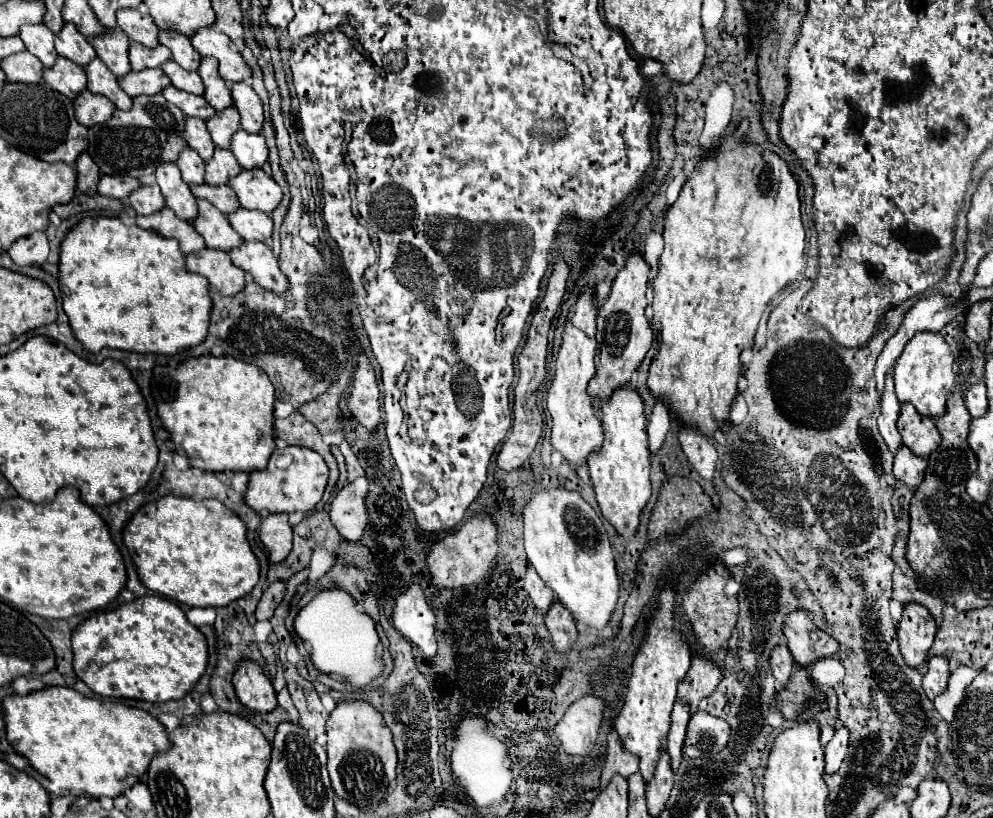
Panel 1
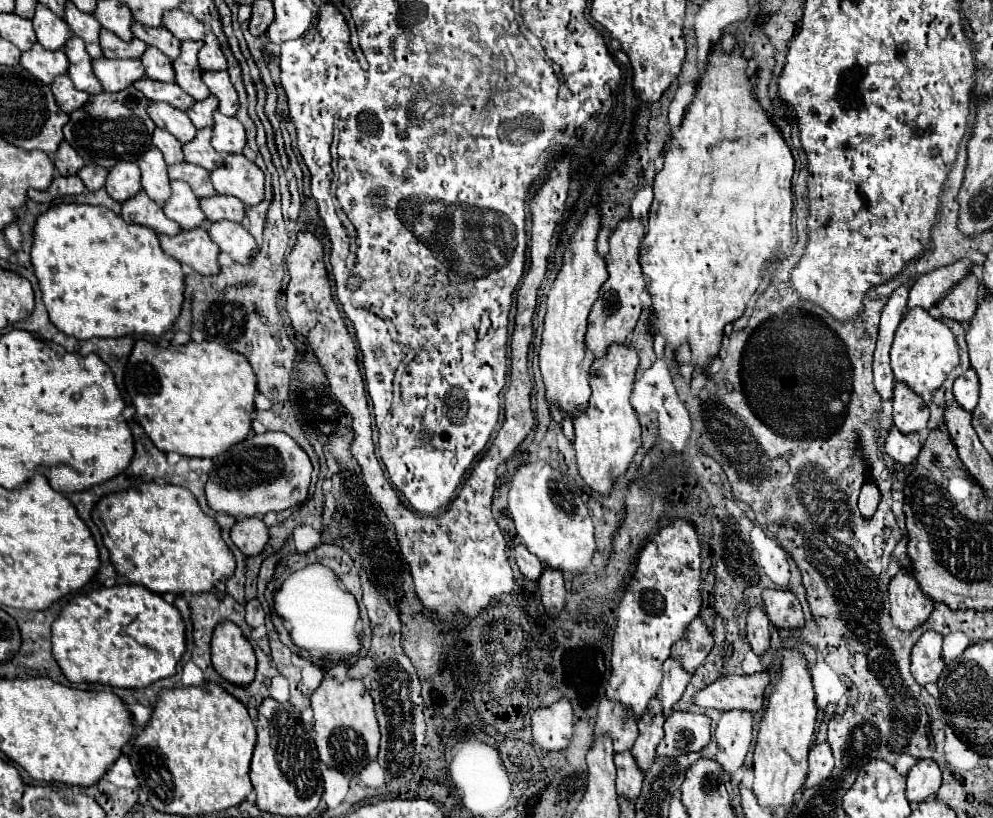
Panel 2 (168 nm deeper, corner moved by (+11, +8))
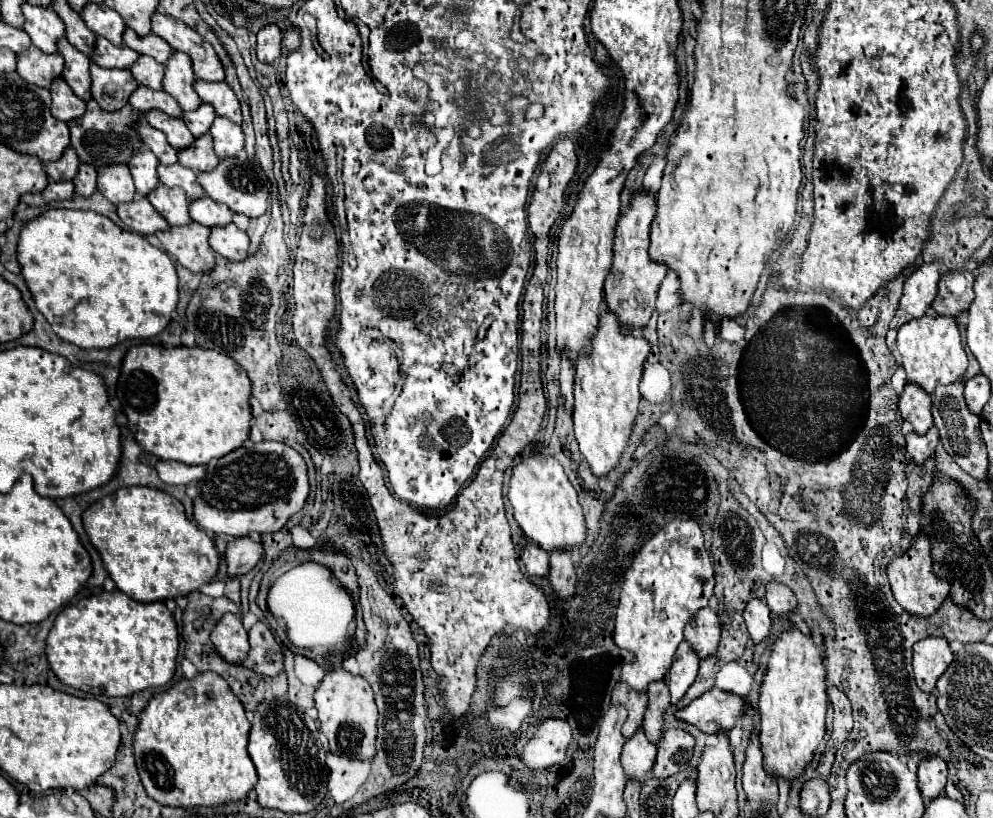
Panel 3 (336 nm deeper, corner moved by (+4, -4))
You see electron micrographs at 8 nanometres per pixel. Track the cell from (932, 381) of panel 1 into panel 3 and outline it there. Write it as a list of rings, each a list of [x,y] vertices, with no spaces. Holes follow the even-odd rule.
[[[924,315],[920,319],[912,319],[898,329],[898,359],[906,369],[908,383],[920,385],[926,393],[932,393],[936,385],[950,385],[962,379],[968,367],[968,357],[960,341],[958,325],[954,317],[930,317]]]

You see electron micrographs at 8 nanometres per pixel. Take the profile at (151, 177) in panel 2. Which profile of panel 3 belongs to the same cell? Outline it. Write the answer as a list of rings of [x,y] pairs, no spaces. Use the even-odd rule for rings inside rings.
[[[142,151],[142,153],[136,153],[128,167],[132,171],[132,177],[134,177],[134,185],[136,185],[136,191],[142,195],[142,197],[148,197],[158,185],[160,185],[160,179],[156,175],[156,169],[158,169],[160,161],[158,157],[152,153],[152,151]]]

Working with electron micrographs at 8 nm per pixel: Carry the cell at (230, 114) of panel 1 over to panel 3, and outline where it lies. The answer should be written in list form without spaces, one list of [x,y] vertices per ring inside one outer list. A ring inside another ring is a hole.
[[[202,103],[200,109],[196,109],[196,111],[184,113],[184,121],[186,121],[186,125],[194,137],[208,133],[214,119],[216,119],[216,111],[208,103]]]

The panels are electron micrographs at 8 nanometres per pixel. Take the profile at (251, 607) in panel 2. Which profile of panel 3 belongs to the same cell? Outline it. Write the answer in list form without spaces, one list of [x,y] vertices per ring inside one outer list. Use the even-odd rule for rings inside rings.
[[[258,621],[252,625],[248,635],[252,651],[244,661],[244,667],[270,677],[278,675],[282,671],[282,649],[276,643],[272,631],[262,621]]]

